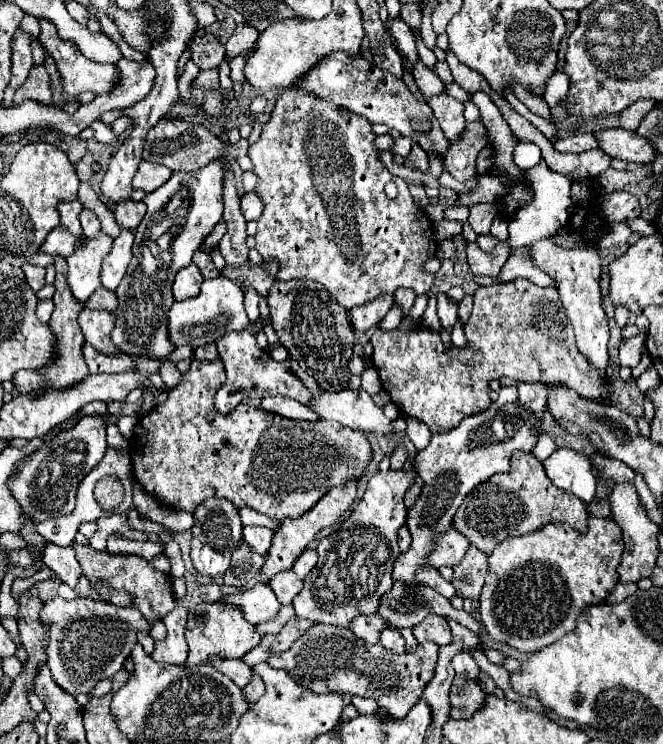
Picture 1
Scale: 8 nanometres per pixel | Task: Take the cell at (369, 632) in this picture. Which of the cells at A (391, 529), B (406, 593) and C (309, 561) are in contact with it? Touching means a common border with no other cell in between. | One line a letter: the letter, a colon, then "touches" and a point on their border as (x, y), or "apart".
A: touches (360, 614)
B: touches (383, 619)
C: apart

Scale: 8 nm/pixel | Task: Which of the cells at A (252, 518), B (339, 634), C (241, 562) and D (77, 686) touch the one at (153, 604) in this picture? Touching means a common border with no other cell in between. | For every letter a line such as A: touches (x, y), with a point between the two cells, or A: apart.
A: apart
B: apart
C: apart
D: touches (142, 614)

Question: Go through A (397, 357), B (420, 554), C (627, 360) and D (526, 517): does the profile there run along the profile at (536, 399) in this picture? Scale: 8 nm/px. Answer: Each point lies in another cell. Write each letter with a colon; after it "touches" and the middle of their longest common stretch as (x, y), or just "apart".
A: touches (524, 381)
B: touches (527, 409)
C: apart
D: apart

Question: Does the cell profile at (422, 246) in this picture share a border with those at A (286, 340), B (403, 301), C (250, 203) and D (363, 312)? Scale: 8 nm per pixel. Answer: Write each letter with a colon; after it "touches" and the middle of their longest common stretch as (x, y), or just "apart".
A: touches (318, 282)
B: touches (408, 288)
C: touches (260, 202)
D: touches (371, 300)

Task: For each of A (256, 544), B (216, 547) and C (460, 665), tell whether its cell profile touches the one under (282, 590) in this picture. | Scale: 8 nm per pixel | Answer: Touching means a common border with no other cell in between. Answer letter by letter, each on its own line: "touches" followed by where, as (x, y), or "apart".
A: apart
B: apart
C: apart

